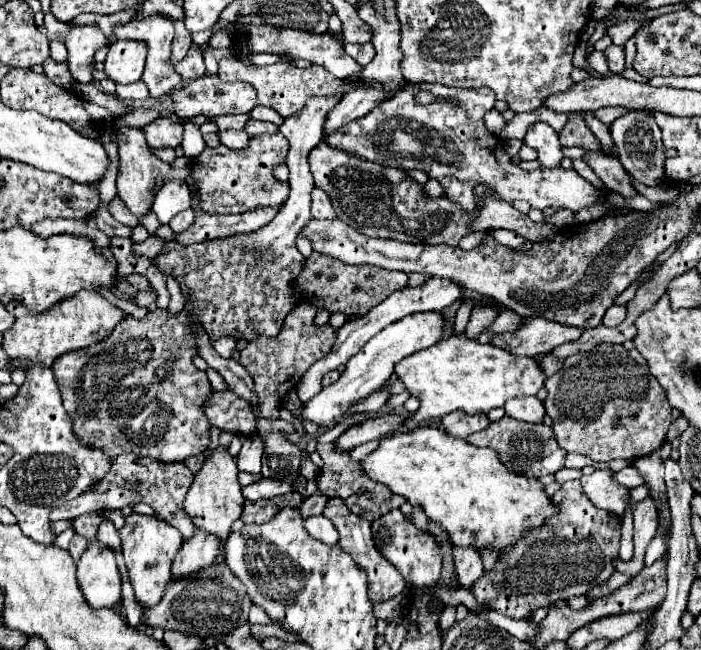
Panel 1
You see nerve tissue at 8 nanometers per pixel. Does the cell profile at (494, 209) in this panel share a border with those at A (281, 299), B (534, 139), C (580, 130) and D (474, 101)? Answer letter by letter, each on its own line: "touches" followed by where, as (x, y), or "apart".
A: touches (309, 163)
B: apart
C: apart
D: touches (476, 198)

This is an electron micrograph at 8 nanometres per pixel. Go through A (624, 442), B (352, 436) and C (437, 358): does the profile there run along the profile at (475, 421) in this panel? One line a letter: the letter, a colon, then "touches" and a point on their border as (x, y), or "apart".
A: apart
B: apart
C: touches (464, 412)

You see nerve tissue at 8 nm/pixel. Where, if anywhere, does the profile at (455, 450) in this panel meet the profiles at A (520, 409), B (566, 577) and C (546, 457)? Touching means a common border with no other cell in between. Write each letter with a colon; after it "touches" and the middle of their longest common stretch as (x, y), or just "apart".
A: apart
B: touches (532, 528)
C: touches (499, 459)

